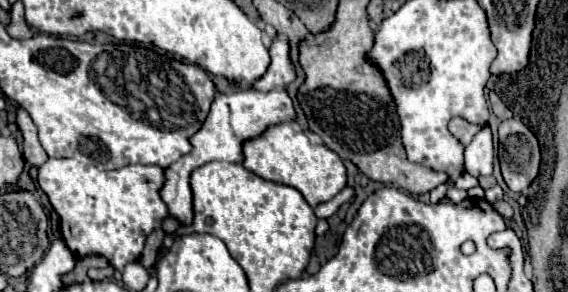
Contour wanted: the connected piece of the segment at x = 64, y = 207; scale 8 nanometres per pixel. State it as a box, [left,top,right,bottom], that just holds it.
[38,158,168,270]

